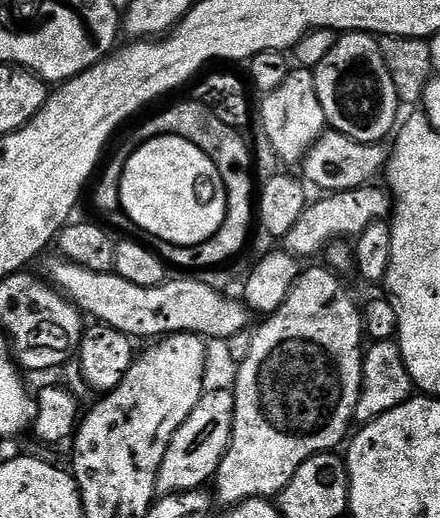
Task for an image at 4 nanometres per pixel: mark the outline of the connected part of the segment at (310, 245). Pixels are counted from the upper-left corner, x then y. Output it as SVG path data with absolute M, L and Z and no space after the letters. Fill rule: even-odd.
M379 185L358 187L352 191L337 191L312 202L303 211L303 215L293 225L293 229L284 235L281 243L296 257L326 252L327 246L336 241L354 240L369 225L382 223L392 214L393 200L391 192Z

